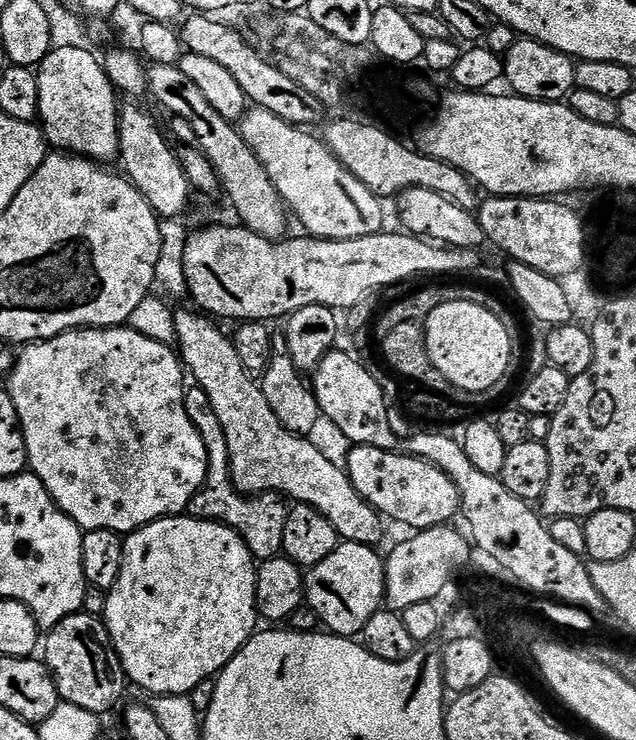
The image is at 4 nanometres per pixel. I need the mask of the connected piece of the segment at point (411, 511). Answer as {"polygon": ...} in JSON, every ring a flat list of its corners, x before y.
{"polygon":[[357,444,349,449,346,471,350,482,354,490,362,494,365,502,376,509,381,517,389,521,397,520,412,528,408,530,448,526,453,523,455,516,457,519,460,512,458,486,454,486,454,482,450,482,450,478,438,470,438,466,400,450,387,452,365,444]]}

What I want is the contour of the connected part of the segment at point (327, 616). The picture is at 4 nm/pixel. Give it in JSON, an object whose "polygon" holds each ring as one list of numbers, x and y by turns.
{"polygon":[[337,544,334,554,322,558,318,566,304,572,304,599,307,607,312,607,312,612,321,620,323,627,333,636,347,636,356,638,363,633,366,622,374,618,374,614,381,611,385,603,384,595,384,561,383,555,376,553,377,549,371,544]]}

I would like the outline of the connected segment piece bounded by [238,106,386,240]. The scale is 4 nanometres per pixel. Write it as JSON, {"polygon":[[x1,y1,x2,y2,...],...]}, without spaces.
{"polygon":[[255,106,245,111,238,127,258,162,262,162,266,174,270,174,270,182,274,182,291,215,300,219,309,237,349,240,385,231,381,197,375,196,369,188,362,186,362,182,358,182,358,178,354,178,354,174,344,169,319,135,311,136,308,133,311,131,288,124,270,114,270,110]]}

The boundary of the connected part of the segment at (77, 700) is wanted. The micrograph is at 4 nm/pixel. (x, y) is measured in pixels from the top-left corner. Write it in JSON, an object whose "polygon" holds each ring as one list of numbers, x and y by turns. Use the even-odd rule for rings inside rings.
{"polygon":[[81,610,58,622,58,626,51,628,43,637,42,659,54,678,61,701,103,714,124,696,124,667,112,645,108,625,99,616,91,616]]}

